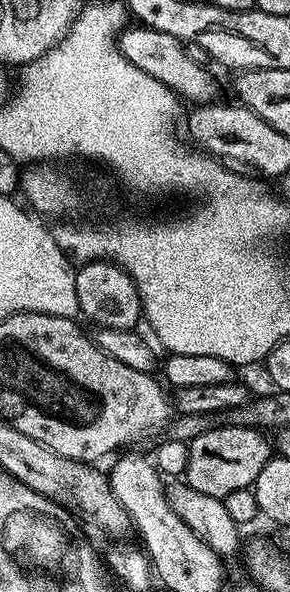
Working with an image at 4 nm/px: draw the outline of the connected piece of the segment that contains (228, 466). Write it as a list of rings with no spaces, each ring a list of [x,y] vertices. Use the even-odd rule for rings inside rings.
[[[233,424],[234,426],[218,426],[207,428],[203,434],[190,439],[188,445],[188,464],[184,480],[196,492],[204,492],[204,496],[216,496],[224,499],[228,492],[248,490],[253,487],[256,476],[260,476],[260,468],[272,457],[272,446],[261,429],[253,426]]]

